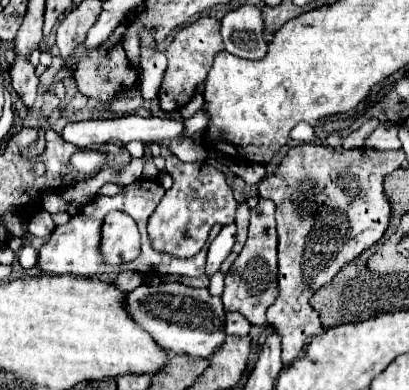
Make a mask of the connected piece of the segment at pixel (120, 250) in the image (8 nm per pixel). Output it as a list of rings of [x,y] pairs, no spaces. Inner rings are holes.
[[[112,211],[106,215],[102,225],[100,255],[110,265],[124,261],[134,261],[140,251],[140,233],[134,219],[122,211]]]

